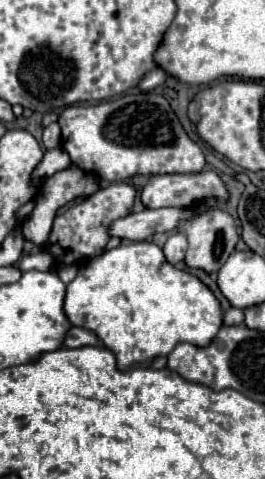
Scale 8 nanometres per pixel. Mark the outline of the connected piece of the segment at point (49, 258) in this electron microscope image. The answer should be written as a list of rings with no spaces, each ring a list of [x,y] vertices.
[[[45,248],[43,250],[37,250],[35,254],[29,254],[29,256],[23,256],[21,262],[19,262],[19,268],[23,272],[27,270],[51,270],[55,266],[55,258],[51,252],[47,252]]]

